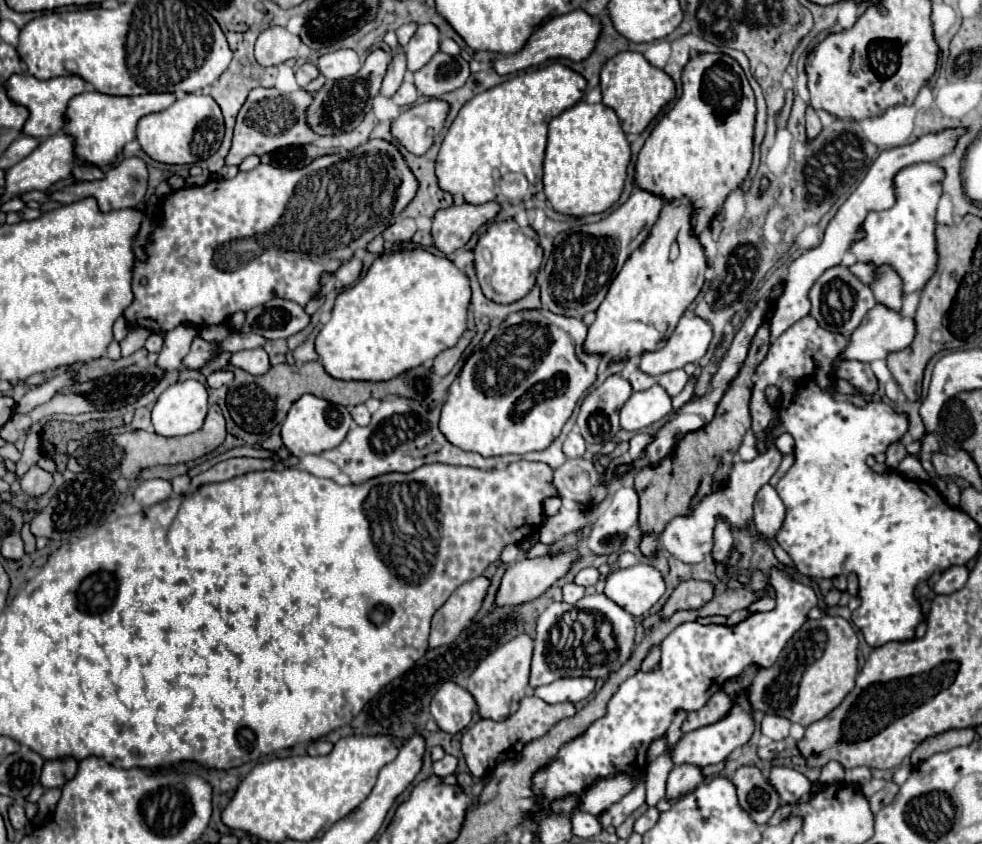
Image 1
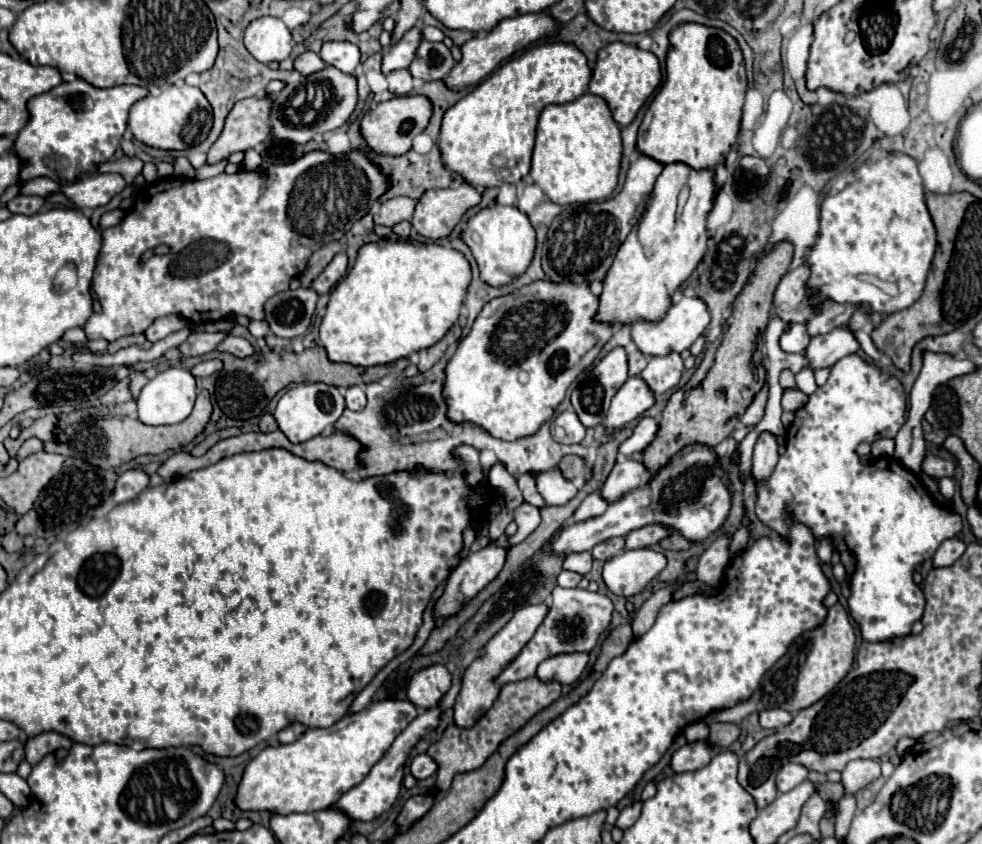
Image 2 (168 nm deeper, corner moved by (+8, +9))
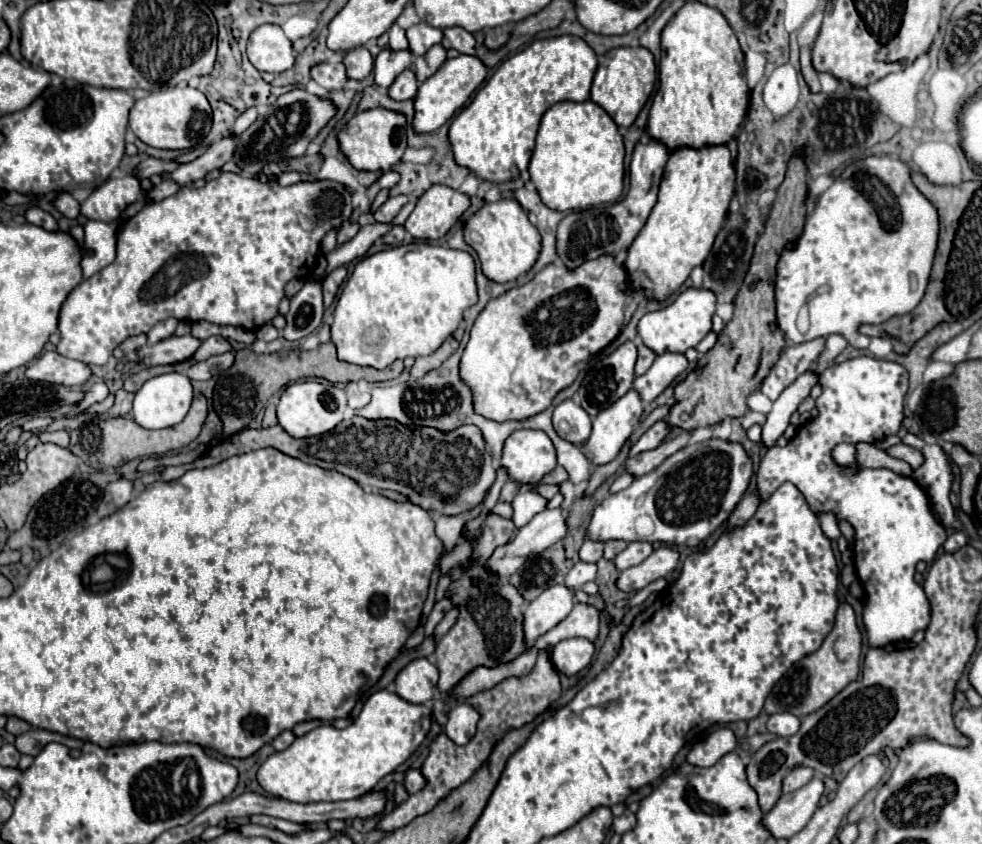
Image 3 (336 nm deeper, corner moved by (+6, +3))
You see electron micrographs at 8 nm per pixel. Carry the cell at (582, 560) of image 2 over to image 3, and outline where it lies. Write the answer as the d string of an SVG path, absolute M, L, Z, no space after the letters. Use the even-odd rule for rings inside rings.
M586 540L582 544L582 548L580 548L580 560L582 562L588 562L588 564L596 564L602 558L602 550L604 550L604 544L602 542Z

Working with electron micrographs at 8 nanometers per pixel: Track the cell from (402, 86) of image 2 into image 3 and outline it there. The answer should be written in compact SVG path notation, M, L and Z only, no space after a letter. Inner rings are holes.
M404 70L388 88L388 96L392 100L412 100L414 94L418 92L418 80L412 70Z

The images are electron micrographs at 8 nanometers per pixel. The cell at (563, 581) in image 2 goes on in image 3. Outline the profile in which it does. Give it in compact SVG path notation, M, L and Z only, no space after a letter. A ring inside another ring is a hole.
M578 562L566 576L566 586L570 586L572 590L574 588L580 588L582 584L594 580L596 576L596 564L586 564L586 562Z

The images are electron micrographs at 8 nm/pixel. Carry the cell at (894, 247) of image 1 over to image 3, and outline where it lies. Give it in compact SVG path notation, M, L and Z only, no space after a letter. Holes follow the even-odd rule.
M870 156L864 158L860 162L854 162L850 166L844 168L844 172L834 180L834 184L820 196L814 212L806 218L806 226L802 236L796 242L796 248L792 250L784 250L782 258L778 262L778 274L776 274L776 312L778 312L778 326L784 334L784 338L792 344L802 344L806 340L812 340L816 336L830 336L830 334L842 334L852 348L864 350L868 348L868 338L862 338L862 334L858 332L858 328L862 324L882 324L886 320L890 320L892 316L902 316L912 312L918 302L922 300L926 286L928 286L928 278L930 278L930 270L932 270L932 260L936 254L936 242L938 242L938 214L936 208L930 204L928 198L924 198L918 188L914 186L912 178L910 178L910 168L892 156ZM806 312L808 316L808 330L800 332L798 330L798 318L800 314Z

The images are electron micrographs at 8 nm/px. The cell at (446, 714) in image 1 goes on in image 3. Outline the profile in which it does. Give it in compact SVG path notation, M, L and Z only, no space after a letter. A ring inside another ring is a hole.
M428 658L412 660L396 676L396 694L406 702L424 704L438 692L438 668Z

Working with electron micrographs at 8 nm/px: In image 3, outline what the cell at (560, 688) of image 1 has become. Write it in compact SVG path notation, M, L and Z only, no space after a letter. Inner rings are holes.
M584 638L564 640L552 650L552 664L558 672L566 676L574 676L584 670L594 656L594 644Z

